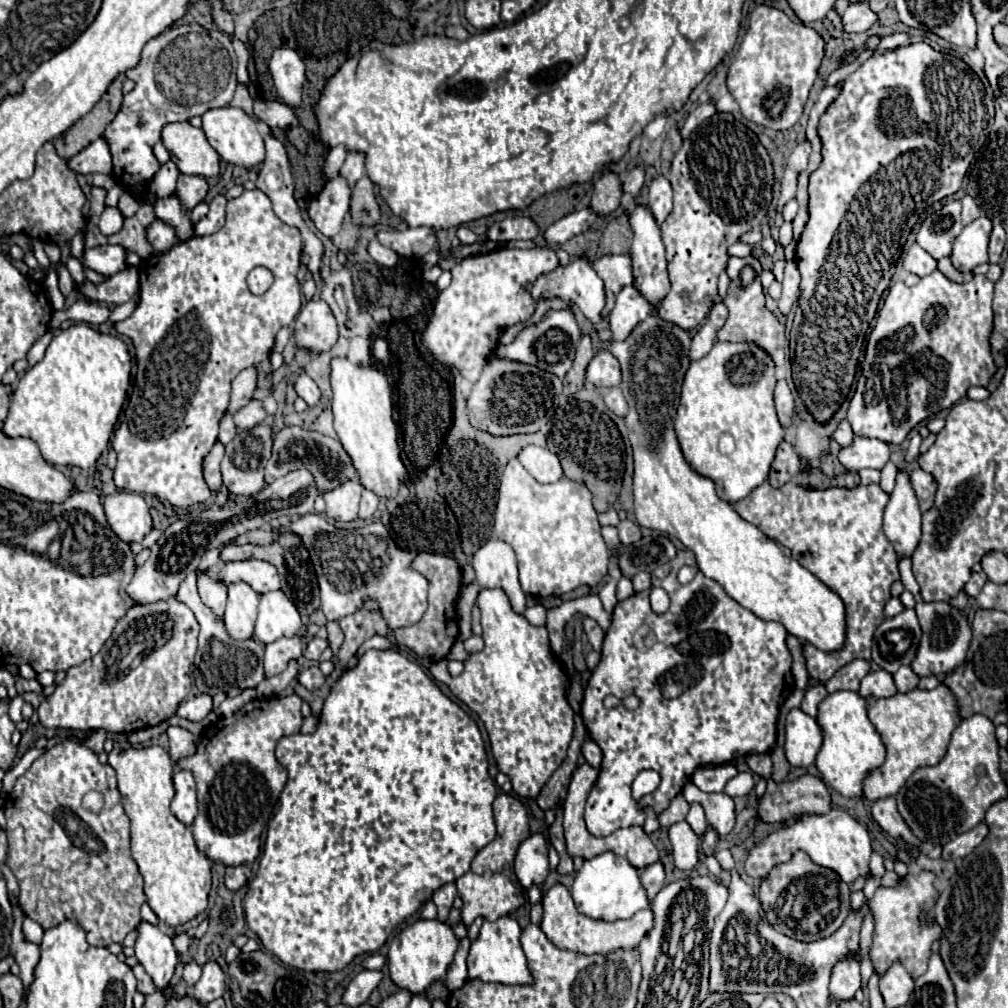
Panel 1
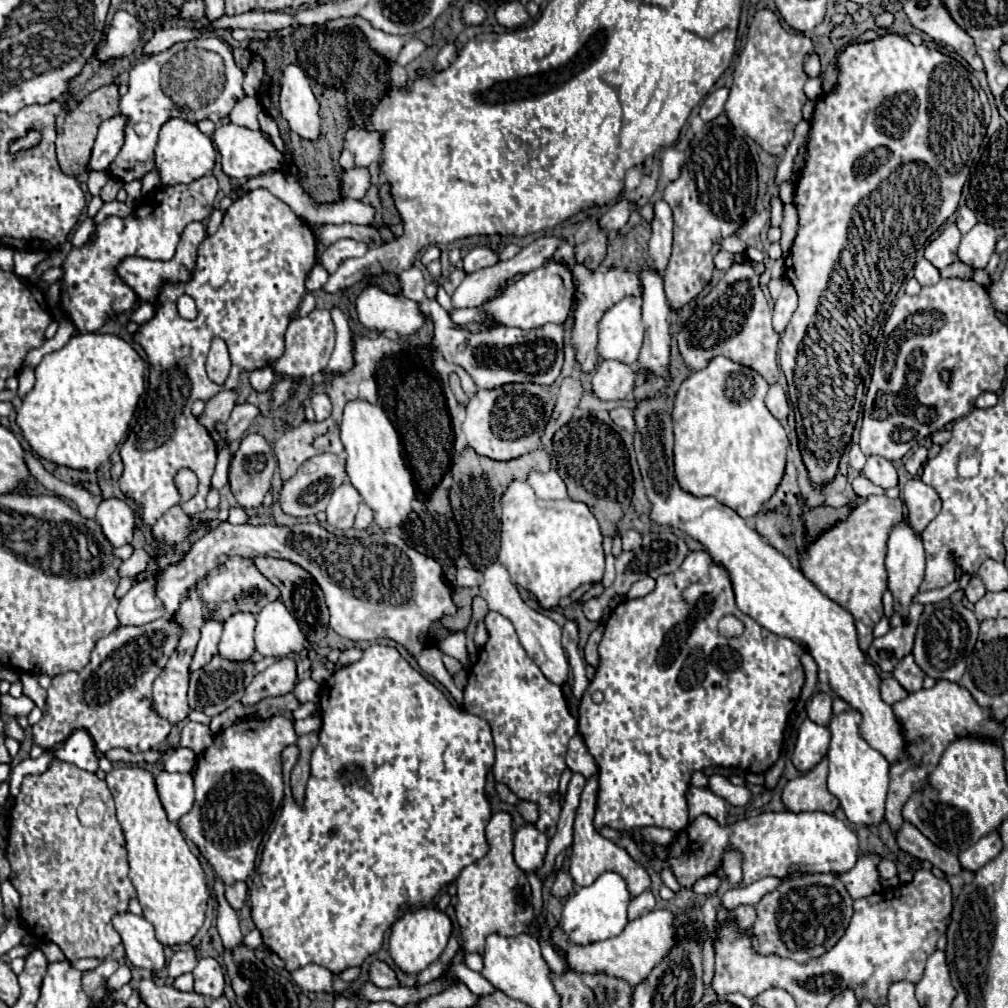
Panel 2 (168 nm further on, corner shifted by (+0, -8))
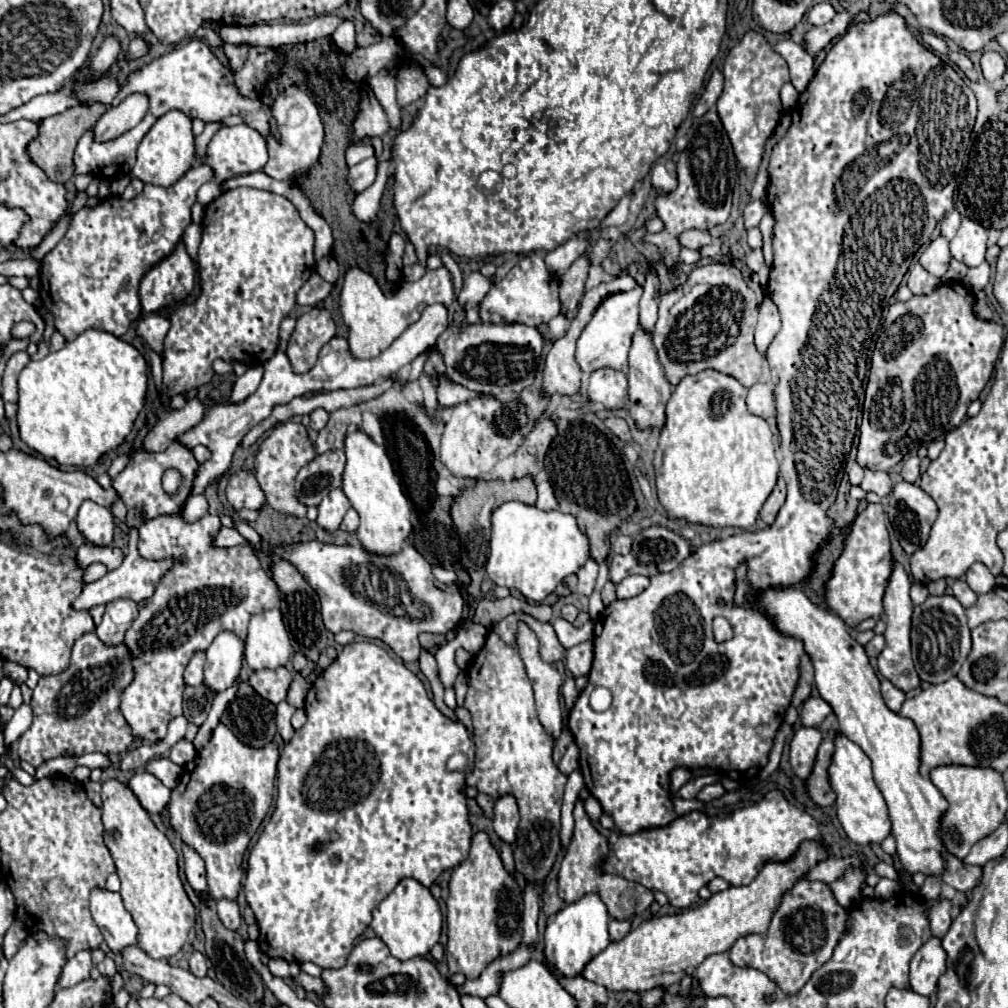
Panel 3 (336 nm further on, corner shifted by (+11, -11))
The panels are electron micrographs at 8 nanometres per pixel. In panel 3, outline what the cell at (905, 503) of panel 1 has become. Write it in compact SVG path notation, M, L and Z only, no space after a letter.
M893 561L893 571L883 595L883 609L885 609L885 621L887 621L887 629L885 629L885 639L887 645L879 655L879 671L885 679L889 679L897 689L901 689L903 693L915 689L921 685L917 671L913 667L913 659L911 659L911 643L909 643L909 633L911 633L911 613L913 613L913 603L909 599L909 575L903 569L903 565L899 561Z

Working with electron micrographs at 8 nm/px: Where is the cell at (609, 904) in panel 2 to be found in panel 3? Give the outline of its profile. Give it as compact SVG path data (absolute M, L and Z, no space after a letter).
M587 893L575 903L569 903L557 911L545 929L545 955L551 963L547 967L555 969L559 975L579 975L585 963L609 945L609 919L611 915L597 893Z

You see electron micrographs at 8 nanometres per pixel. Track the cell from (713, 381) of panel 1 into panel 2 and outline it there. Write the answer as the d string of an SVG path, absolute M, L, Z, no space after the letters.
M718 356L714 360L710 360L710 364L700 370L700 372L692 372L680 386L680 390L676 392L674 398L674 412L672 412L672 424L674 424L674 472L676 472L676 480L680 484L680 488L692 496L714 496L718 502L722 502L724 506L736 510L742 518L750 518L756 516L762 506L770 500L770 496L776 492L782 476L784 476L784 466L786 466L786 450L788 450L788 436L784 432L784 428L780 426L780 422L768 412L766 404L764 404L764 396L768 392L768 382L754 372L752 368L744 368L742 364L736 364L724 356Z

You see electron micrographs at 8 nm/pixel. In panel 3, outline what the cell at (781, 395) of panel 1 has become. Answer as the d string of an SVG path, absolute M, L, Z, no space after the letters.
M757 383L749 389L747 395L747 407L753 415L759 415L763 419L775 417L775 393L773 387L767 383Z

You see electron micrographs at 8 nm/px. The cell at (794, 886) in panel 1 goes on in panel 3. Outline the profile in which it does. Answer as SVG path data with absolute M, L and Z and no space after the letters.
M797 881L783 893L765 933L749 933L731 947L731 961L739 967L755 967L769 975L785 993L797 993L811 973L829 961L845 931L847 909L835 901L829 885L821 881Z

